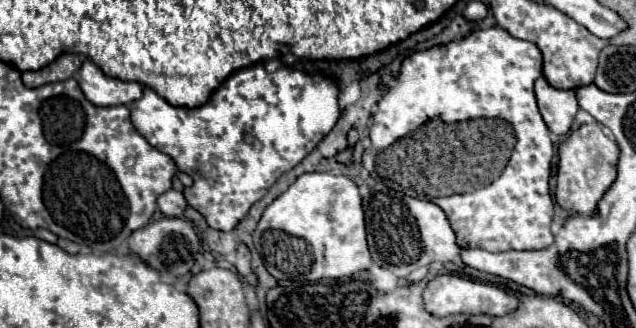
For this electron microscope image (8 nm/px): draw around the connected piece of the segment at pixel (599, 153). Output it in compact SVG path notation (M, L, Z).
M599 123L581 125L571 131L569 137L559 145L559 169L557 169L557 203L573 213L593 215L597 209L597 201L611 187L617 175L617 159L619 147L613 139L603 133Z

